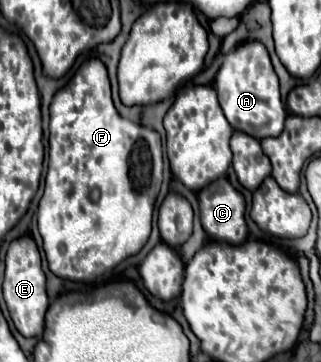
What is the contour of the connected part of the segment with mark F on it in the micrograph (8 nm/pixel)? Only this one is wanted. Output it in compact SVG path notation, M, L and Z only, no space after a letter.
M92 59L88 63L88 67L84 67L82 71L78 71L72 79L72 83L66 89L60 89L50 105L50 163L48 163L48 173L46 173L46 187L44 187L44 195L40 199L38 205L38 229L44 241L44 253L48 259L48 267L54 275L62 277L62 279L72 279L72 281L94 281L98 275L114 269L120 261L124 261L130 255L136 255L144 243L150 237L150 225L152 225L152 207L154 201L158 197L160 191L160 183L163 181L163 152L162 141L158 131L148 129L144 125L132 123L130 119L120 117L120 113L116 111L114 103L112 103L112 95L110 95L110 85L108 85L108 73L102 61Z

